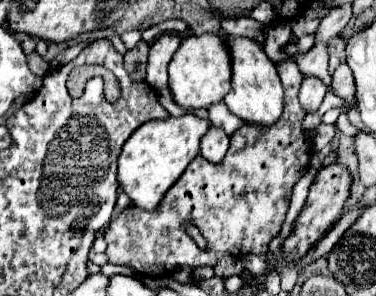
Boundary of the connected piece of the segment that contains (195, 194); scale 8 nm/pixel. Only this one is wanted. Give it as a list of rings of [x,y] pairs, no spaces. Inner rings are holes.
[[[287,58],[277,64],[277,74],[281,78],[281,84],[285,88],[285,108],[281,118],[273,126],[257,126],[257,124],[245,124],[237,128],[231,134],[231,146],[225,154],[225,158],[219,164],[207,162],[203,156],[197,156],[189,166],[187,172],[179,178],[179,184],[167,192],[163,198],[163,204],[155,208],[155,212],[139,212],[139,208],[129,206],[125,208],[107,228],[105,242],[107,242],[107,256],[111,264],[123,264],[133,268],[139,274],[145,276],[165,276],[171,274],[179,266],[215,266],[221,256],[265,256],[269,250],[269,242],[279,236],[287,208],[291,198],[293,184],[307,172],[313,146],[303,130],[303,118],[305,112],[297,100],[299,86],[303,80],[303,74],[297,68],[297,62],[293,58]],[[191,222],[199,228],[199,232],[207,238],[207,248],[201,250],[191,240],[191,236],[185,232],[185,224]]]

